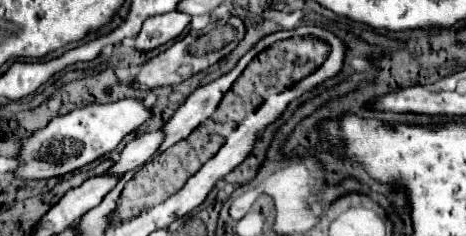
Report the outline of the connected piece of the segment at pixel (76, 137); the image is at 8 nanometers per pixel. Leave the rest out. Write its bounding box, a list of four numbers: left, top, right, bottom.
[16,99,152,179]

